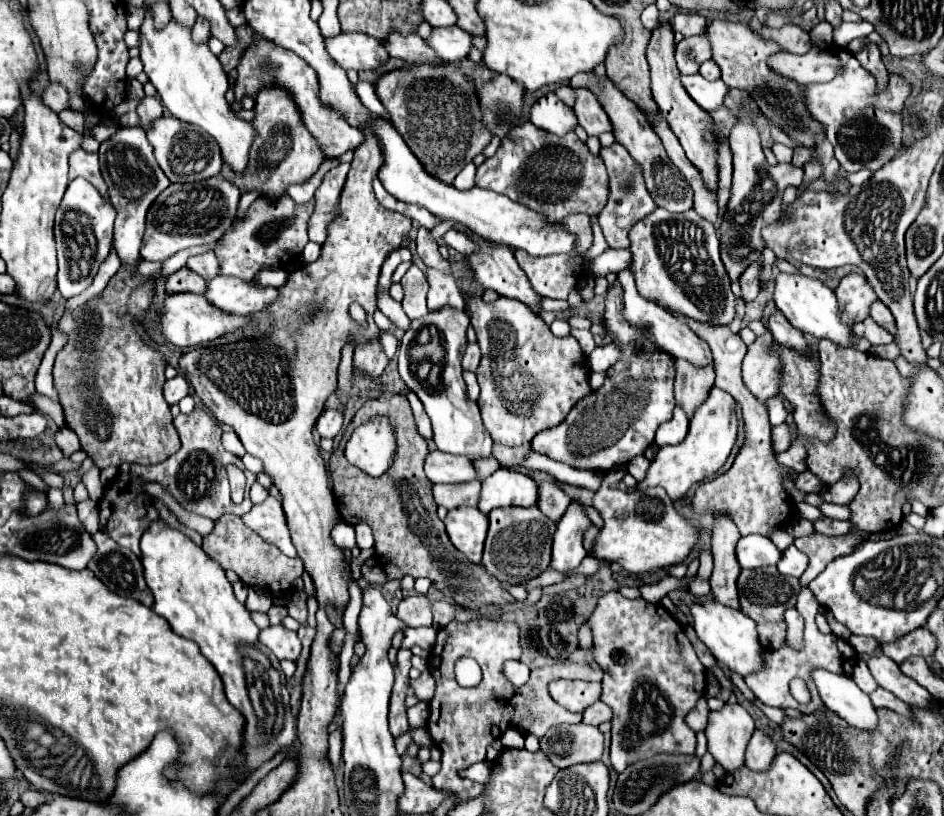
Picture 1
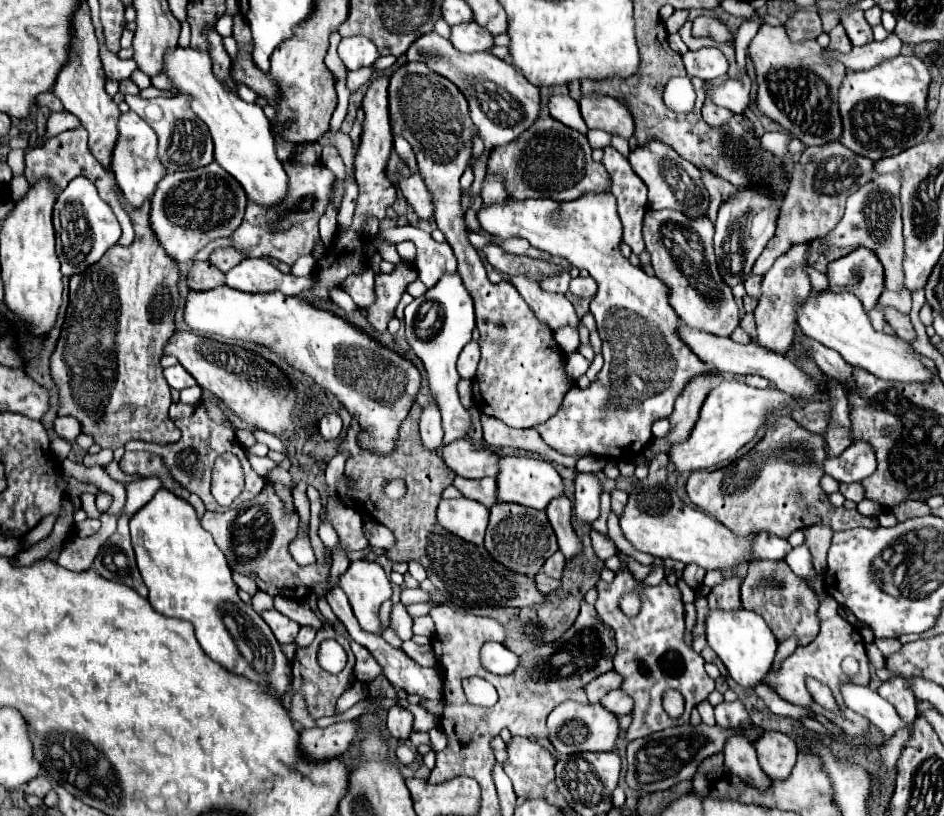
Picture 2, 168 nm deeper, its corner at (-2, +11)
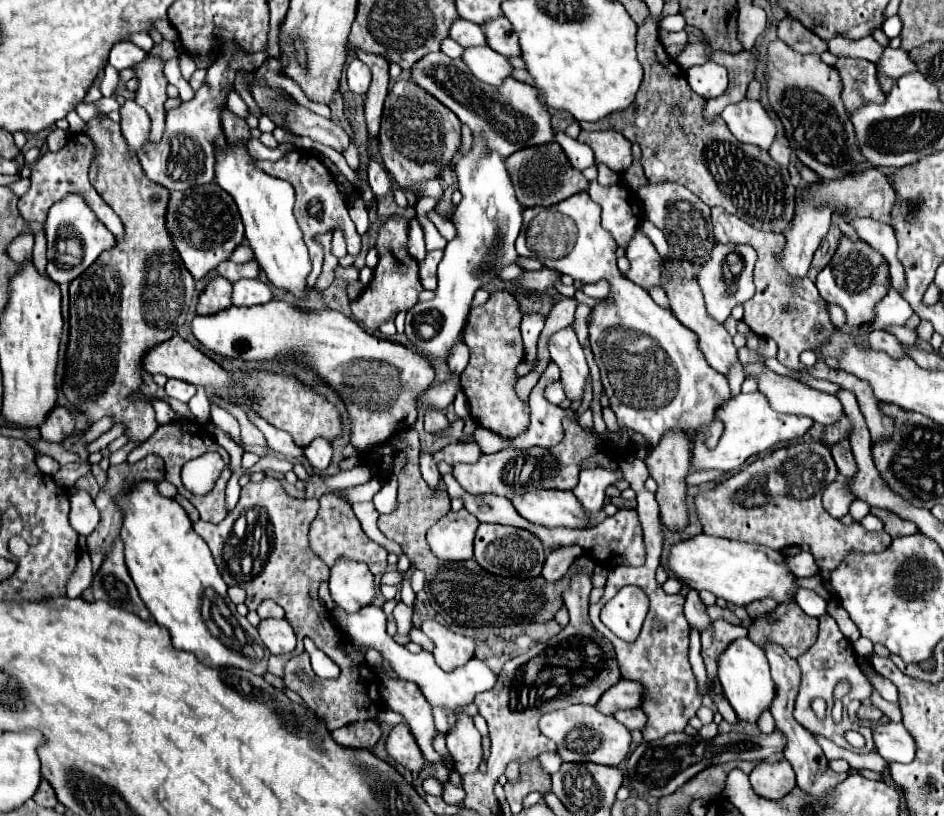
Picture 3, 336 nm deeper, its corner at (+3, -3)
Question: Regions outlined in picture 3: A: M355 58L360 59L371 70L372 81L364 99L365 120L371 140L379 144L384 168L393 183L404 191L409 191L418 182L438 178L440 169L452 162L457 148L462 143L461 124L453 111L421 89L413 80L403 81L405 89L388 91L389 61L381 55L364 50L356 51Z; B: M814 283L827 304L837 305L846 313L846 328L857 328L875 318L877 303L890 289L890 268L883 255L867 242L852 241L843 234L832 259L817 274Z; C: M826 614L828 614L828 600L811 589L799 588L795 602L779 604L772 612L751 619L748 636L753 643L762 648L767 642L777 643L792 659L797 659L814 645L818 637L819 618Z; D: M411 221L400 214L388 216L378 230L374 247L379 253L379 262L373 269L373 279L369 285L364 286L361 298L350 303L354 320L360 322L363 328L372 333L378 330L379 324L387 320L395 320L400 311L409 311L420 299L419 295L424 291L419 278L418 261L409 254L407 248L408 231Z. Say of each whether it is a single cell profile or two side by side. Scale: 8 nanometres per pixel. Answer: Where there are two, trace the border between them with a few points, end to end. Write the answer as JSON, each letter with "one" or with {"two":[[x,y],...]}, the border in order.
{"A":{"two":[[388,91],[383,101],[376,139]]},"B":"one","C":{"two":[[795,601],[807,614],[818,618]]},"D":"one"}

